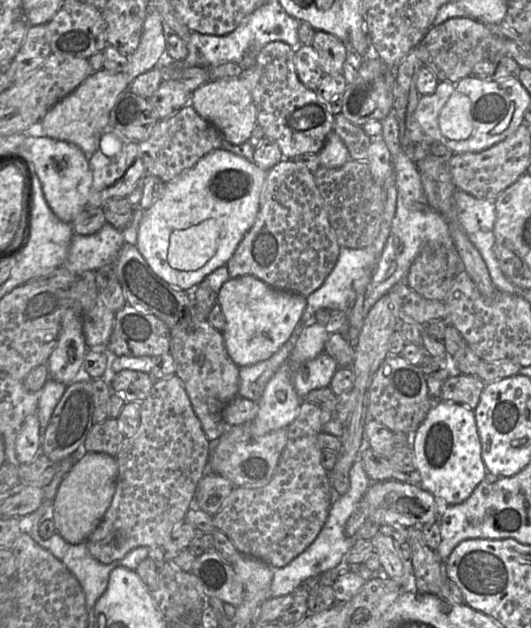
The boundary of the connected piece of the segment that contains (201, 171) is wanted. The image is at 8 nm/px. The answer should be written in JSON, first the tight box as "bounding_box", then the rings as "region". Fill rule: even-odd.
{"bounding_box":[136,149,267,291],"region":[[[215,149],[166,183],[161,198],[143,211],[138,228],[136,247],[152,271],[175,288],[193,291],[214,270],[226,265],[255,224],[267,172],[243,157]]]}

